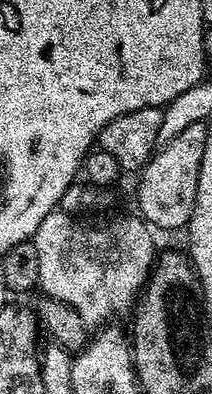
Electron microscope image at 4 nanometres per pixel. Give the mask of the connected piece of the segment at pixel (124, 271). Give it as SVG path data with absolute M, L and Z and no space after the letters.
M63 210L46 214L31 242L38 252L39 291L58 302L66 302L66 306L72 306L82 314L84 324L95 326L103 322L104 316L111 314L112 308L116 312L127 313L135 305L140 289L148 281L156 263L158 247L152 241L153 229L139 215L120 216L105 224L83 224L80 220L83 219Z

